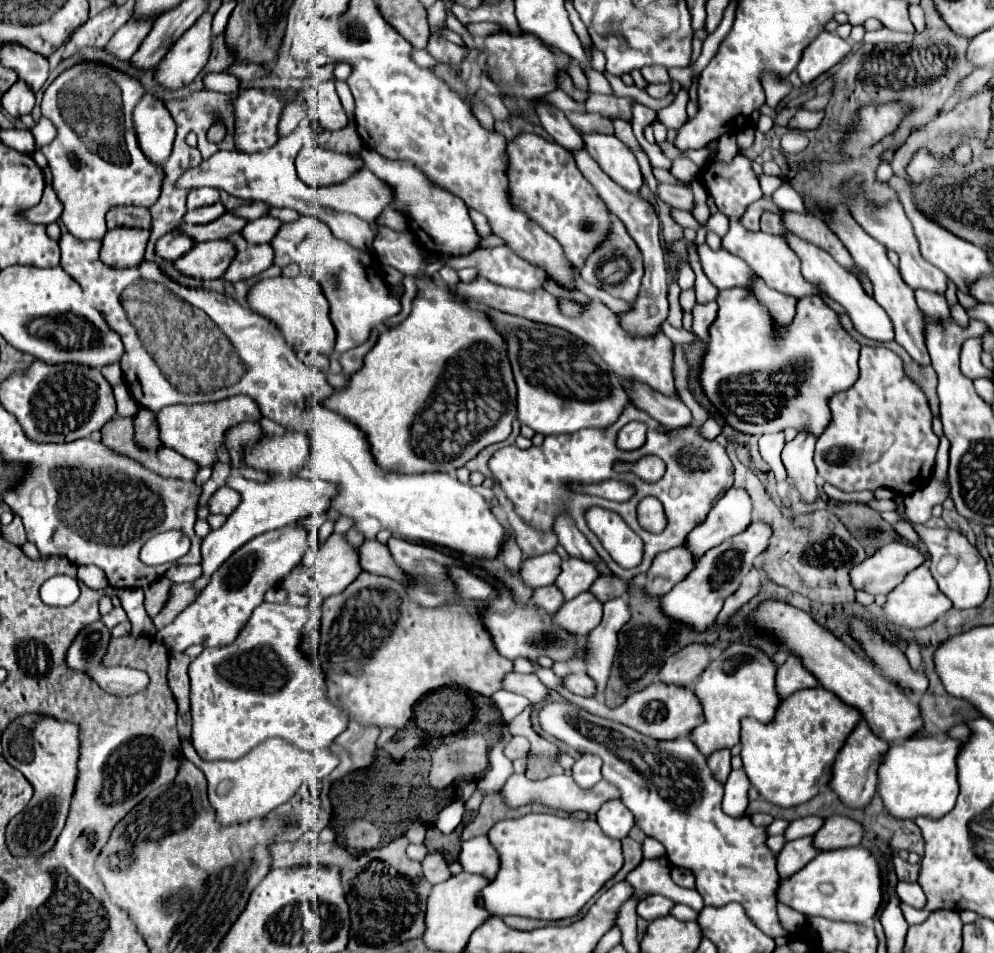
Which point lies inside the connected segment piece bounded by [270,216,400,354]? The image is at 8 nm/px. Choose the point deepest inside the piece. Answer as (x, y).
(353, 281)

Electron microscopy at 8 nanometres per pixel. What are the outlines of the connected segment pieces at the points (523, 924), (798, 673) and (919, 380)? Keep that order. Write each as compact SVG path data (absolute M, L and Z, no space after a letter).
M504 916L502 920L504 920L504 924L508 924L510 928L516 928L516 930L532 930L532 928L546 926L544 920L534 920L534 918L524 918L524 916Z
M788 658L780 668L776 676L776 688L780 698L788 698L790 694L804 690L804 688L816 688L818 680L802 666L798 658Z
M892 340L892 342L878 342L878 344L882 344L882 346L890 348L892 352L896 352L896 354L902 358L902 362L904 362L904 370L908 372L908 376L910 376L916 384L920 384L922 392L926 394L926 398L928 398L928 402L930 402L932 412L934 412L934 414L938 414L936 372L934 372L934 368L932 368L932 366L918 366L918 364L908 356L908 352L906 352L902 346L898 346L894 340Z

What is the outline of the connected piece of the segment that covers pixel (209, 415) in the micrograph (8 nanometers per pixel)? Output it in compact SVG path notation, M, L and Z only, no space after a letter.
M232 396L222 402L210 402L210 404L196 404L196 406L168 406L158 412L160 420L160 440L182 456L198 462L200 466L214 466L224 456L224 436L226 430L232 426L238 426L242 422L260 422L262 412L258 404L250 396Z

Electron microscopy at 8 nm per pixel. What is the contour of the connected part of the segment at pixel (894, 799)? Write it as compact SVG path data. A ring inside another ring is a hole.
M936 736L908 738L904 744L890 744L890 750L878 768L878 792L884 800L886 810L896 818L938 818L948 814L958 798L956 756L960 748L962 742L950 736L944 736L942 740Z

